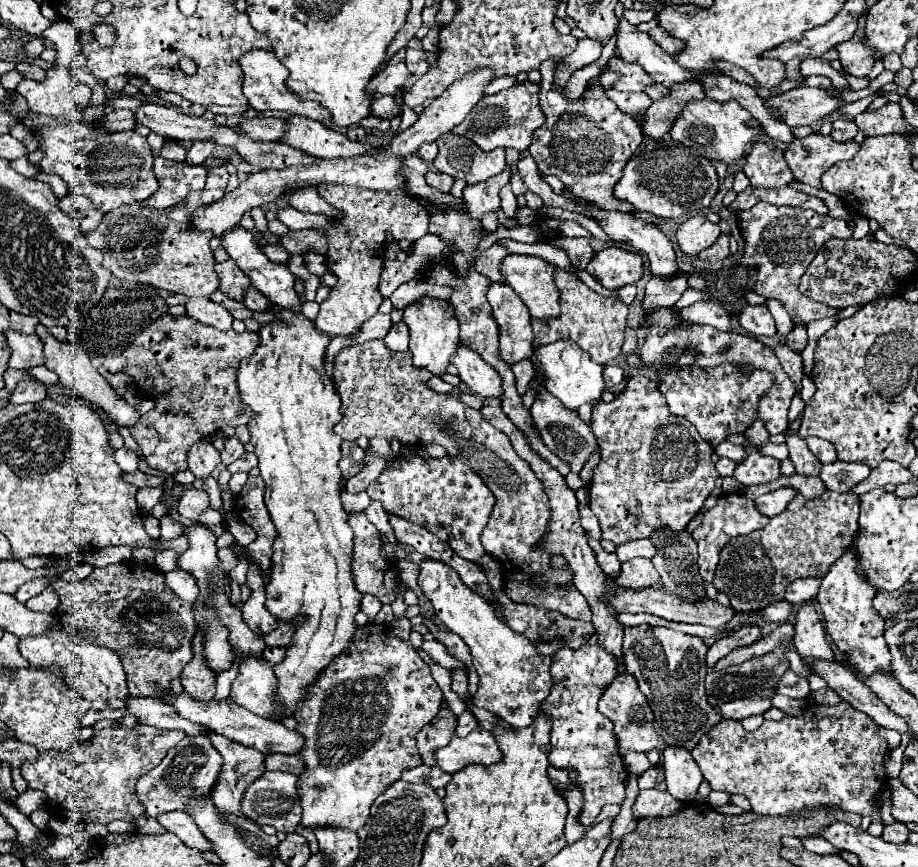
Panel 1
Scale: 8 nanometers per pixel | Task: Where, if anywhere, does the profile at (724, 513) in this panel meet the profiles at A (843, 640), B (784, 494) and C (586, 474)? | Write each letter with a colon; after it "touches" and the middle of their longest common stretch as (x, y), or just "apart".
A: apart
B: touches (760, 511)
C: apart

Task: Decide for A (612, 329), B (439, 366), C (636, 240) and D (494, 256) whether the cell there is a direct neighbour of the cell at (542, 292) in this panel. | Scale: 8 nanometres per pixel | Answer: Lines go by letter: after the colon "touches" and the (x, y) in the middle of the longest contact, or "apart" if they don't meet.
A: touches (557, 300)
B: apart
C: apart
D: touches (500, 270)

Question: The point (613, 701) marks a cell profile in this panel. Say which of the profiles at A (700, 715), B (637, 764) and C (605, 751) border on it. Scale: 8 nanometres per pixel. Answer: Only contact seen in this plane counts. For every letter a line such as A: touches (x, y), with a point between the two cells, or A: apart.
A: touches (641, 693)
B: touches (633, 750)
C: touches (605, 715)

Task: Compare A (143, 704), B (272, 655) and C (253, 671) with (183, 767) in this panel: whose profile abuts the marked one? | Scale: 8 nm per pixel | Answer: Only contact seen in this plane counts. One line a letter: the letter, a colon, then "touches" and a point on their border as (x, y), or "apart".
A: touches (195, 735)
B: apart
C: apart

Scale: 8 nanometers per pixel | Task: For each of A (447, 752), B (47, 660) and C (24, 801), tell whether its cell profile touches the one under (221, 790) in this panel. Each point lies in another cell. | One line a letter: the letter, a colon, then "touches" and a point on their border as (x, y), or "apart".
A: apart
B: apart
C: apart

